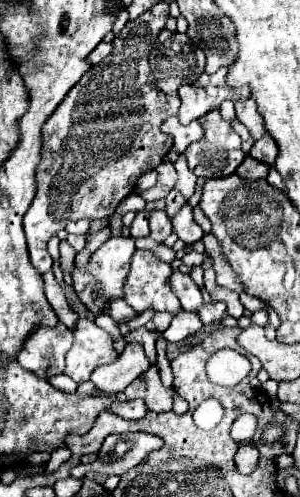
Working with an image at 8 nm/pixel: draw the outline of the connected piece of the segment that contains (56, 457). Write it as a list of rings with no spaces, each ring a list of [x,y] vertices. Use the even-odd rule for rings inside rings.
[[[60,447],[51,453],[51,457],[45,466],[45,472],[55,472],[64,462],[71,458],[71,451],[65,447]]]

